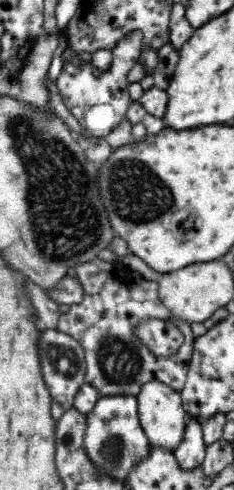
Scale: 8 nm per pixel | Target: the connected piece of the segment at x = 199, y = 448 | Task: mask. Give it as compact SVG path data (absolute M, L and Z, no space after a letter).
M190 416L186 417L186 422L187 428L183 442L179 444L177 450L173 451L178 469L181 472L191 472L191 470L199 468L206 455L202 425L192 420Z

